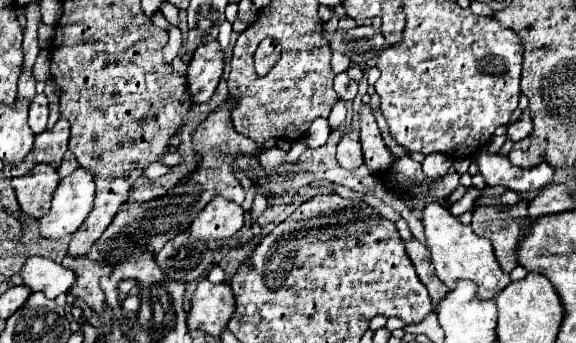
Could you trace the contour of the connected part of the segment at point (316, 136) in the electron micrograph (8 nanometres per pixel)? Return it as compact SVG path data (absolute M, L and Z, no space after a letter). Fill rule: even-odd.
M316 118L310 126L310 130L304 134L304 142L306 142L308 148L318 148L318 146L326 144L328 134L330 134L328 120L326 118Z

